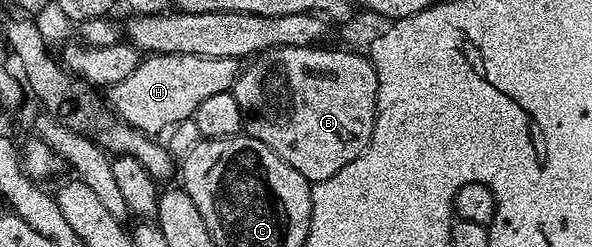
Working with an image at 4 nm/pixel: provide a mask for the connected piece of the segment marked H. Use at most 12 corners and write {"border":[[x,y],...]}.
{"border":[[145,55],[108,89],[113,114],[150,137],[232,91],[231,57]]}

